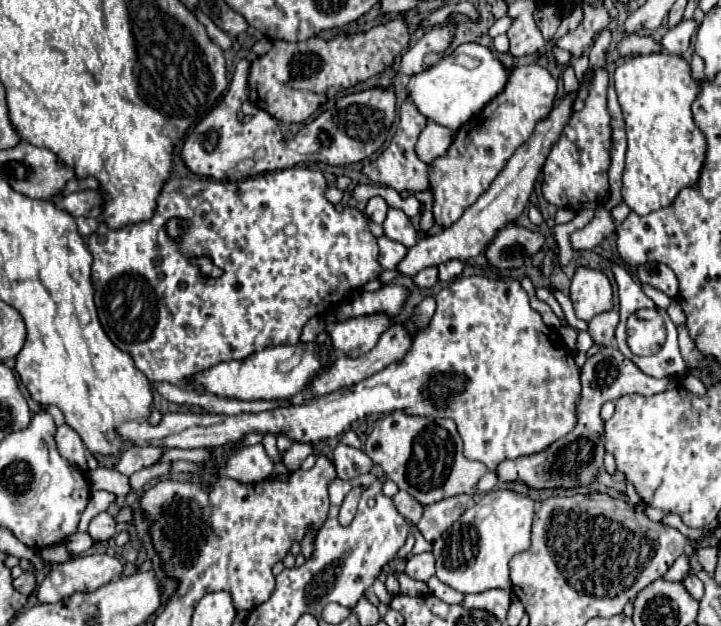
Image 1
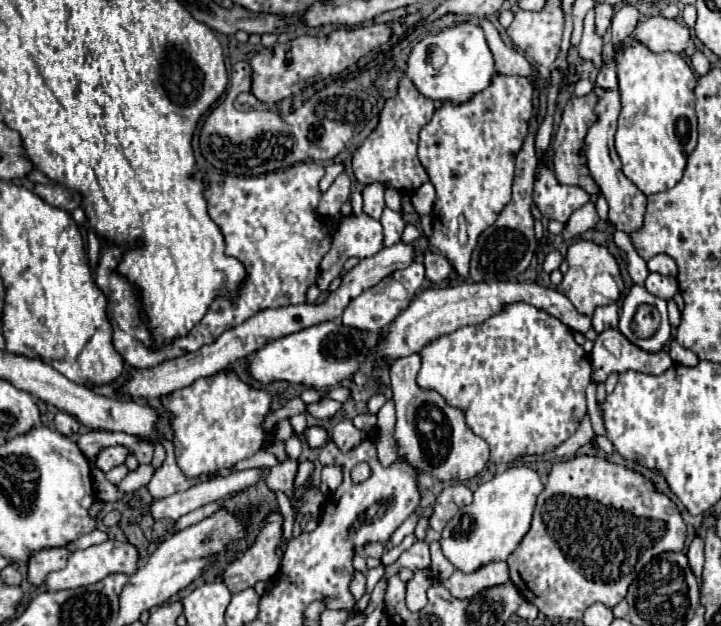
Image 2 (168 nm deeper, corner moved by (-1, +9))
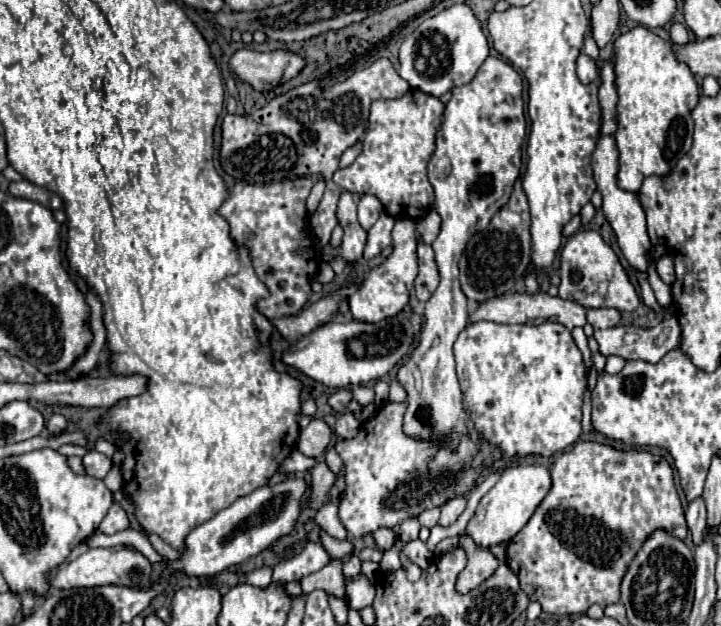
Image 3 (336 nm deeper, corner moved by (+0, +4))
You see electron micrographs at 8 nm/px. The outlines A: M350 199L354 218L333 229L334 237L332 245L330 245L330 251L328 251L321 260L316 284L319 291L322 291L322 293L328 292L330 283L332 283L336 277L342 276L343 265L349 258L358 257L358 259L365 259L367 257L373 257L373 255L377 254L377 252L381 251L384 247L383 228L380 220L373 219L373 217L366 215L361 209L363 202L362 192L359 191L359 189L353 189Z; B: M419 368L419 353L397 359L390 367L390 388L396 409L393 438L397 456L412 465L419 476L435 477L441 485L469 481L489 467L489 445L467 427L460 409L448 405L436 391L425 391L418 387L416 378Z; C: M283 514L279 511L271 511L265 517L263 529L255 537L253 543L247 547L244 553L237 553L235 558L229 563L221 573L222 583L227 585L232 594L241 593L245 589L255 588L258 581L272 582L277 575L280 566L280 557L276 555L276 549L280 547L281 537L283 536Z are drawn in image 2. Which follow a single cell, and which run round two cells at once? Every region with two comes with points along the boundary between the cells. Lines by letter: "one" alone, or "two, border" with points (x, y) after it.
A: one
B: one
C: one

